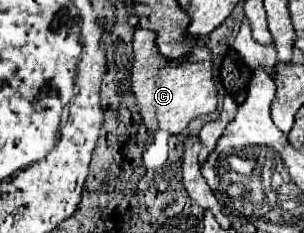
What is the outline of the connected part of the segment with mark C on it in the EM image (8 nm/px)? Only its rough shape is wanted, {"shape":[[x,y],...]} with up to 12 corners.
{"shape":[[134,31],[130,91],[148,131],[212,113],[208,49],[164,59]]}

